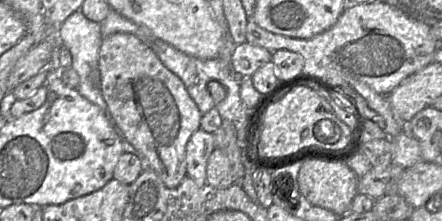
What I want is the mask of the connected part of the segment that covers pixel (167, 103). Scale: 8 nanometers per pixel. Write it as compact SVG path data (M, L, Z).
M115 33L102 39L98 68L100 90L110 114L126 140L147 160L166 187L176 188L187 175L186 144L200 128L201 112L190 97L182 80L168 70L154 51L135 35Z

